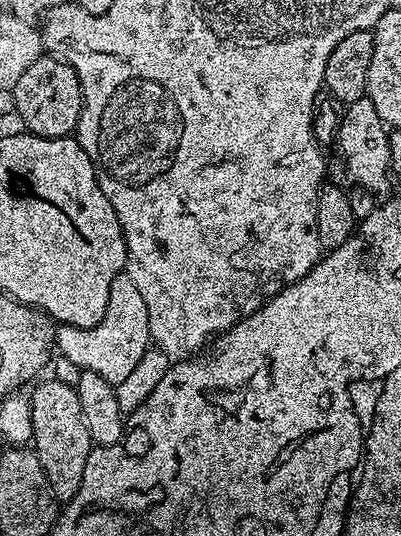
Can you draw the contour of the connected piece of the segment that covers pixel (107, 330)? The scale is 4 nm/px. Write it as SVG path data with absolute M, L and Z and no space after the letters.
M125 271L116 275L116 279L112 279L112 291L108 291L108 307L104 311L104 319L100 319L100 323L96 323L96 327L81 329L71 325L58 325L56 329L57 352L58 349L62 352L62 357L68 364L75 365L75 370L83 373L100 375L100 379L108 379L108 383L115 387L124 383L124 379L128 379L128 375L132 375L136 363L140 363L140 359L144 357L151 345L148 306L145 305L136 283L132 283L132 279Z

